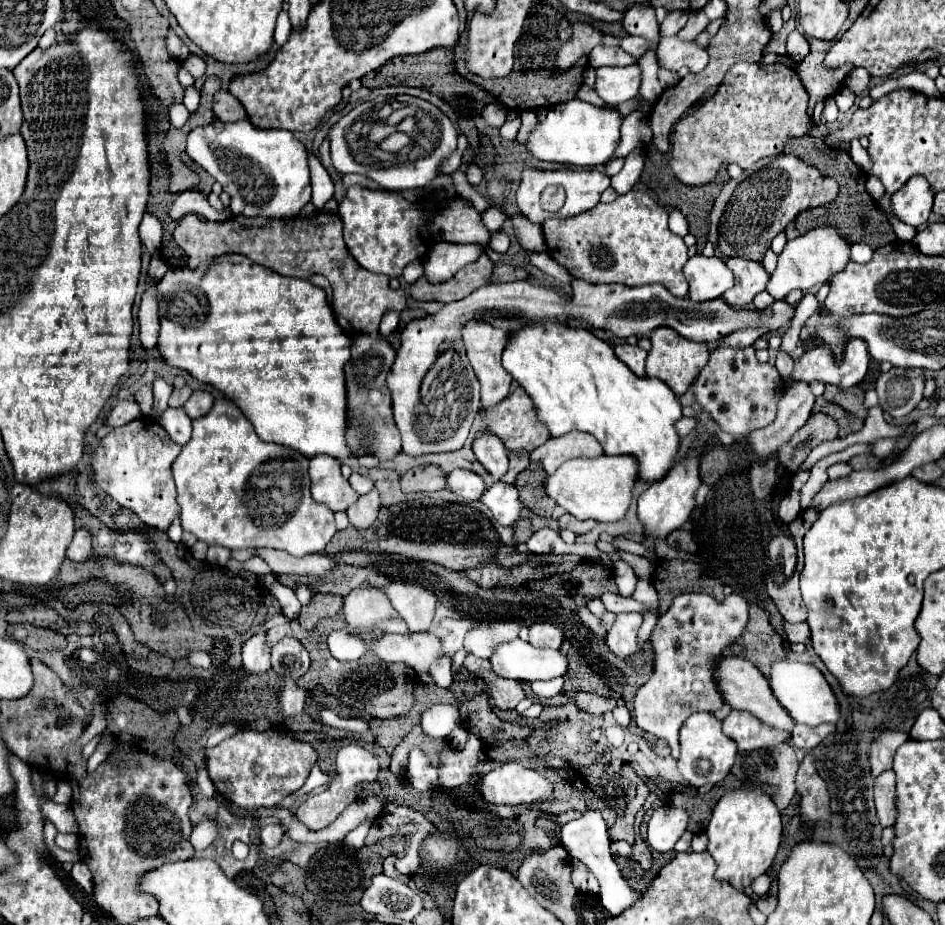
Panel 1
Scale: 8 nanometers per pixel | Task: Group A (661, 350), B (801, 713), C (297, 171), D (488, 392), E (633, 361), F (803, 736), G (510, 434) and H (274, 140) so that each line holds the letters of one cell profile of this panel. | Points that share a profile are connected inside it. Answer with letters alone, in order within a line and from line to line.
A
B
C H
D
E
F
G

